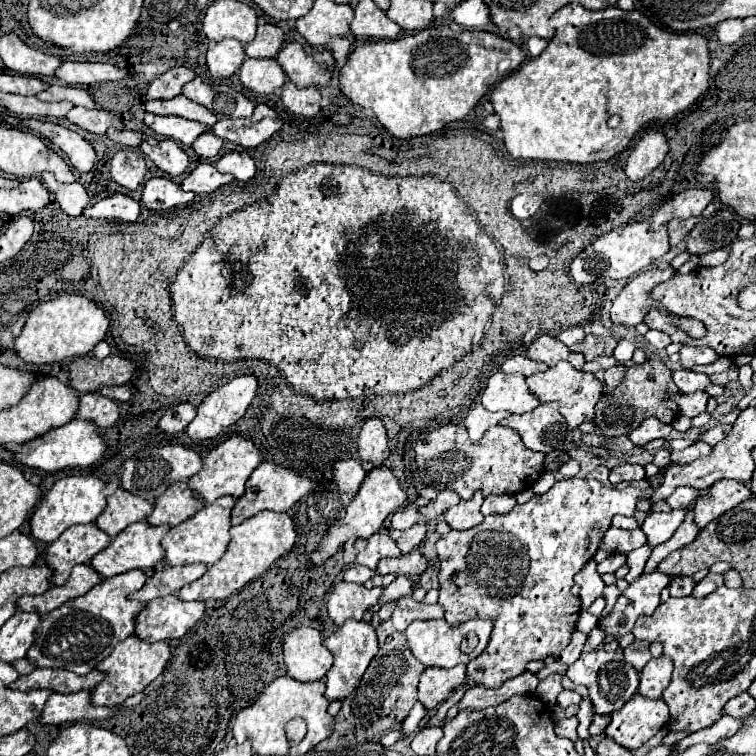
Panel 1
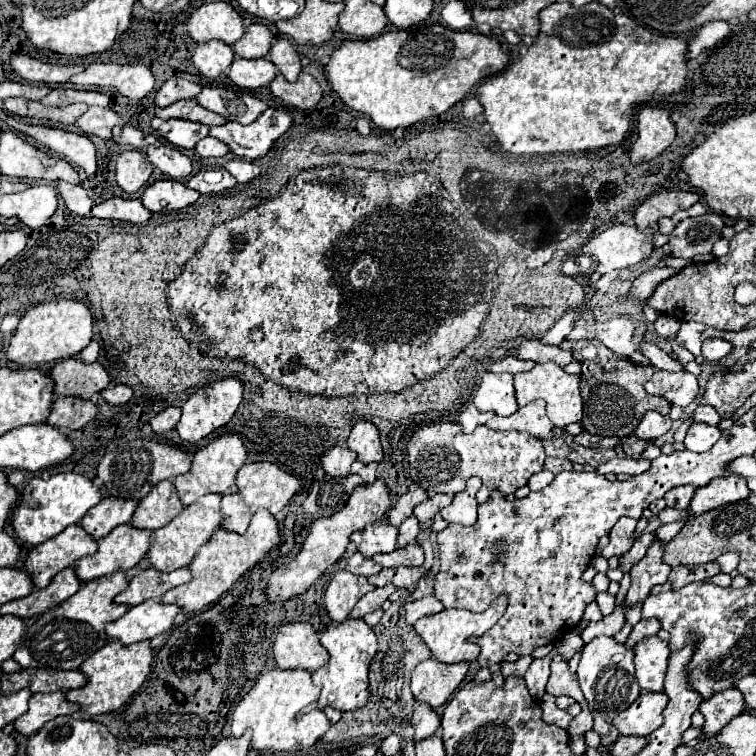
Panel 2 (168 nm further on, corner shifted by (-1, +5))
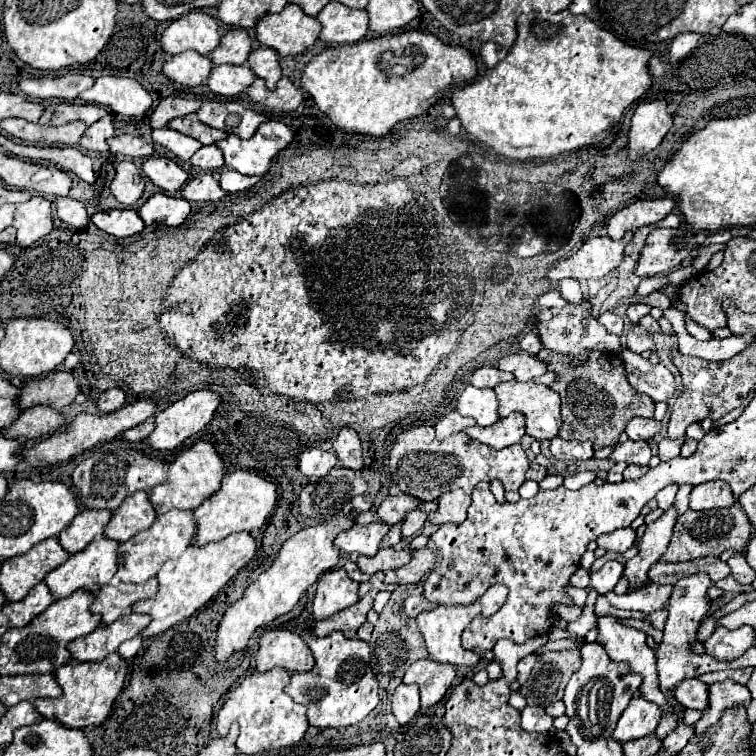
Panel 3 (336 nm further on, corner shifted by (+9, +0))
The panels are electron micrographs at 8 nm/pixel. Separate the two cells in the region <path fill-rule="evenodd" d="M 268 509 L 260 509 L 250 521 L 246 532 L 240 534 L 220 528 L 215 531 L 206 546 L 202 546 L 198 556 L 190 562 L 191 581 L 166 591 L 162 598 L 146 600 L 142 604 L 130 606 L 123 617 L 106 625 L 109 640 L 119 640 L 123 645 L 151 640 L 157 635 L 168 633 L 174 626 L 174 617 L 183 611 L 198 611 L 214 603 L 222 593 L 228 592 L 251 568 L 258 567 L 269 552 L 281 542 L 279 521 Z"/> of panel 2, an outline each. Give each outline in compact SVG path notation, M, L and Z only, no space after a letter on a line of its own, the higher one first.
M263 508L254 513L247 531L242 534L225 528L215 531L207 545L202 546L198 556L190 562L191 581L166 591L160 598L161 602L177 605L182 611L198 611L214 603L222 593L227 594L241 576L251 568L258 567L281 542L281 527L274 518L268 509Z
M159 598L146 600L142 604L130 606L123 617L106 625L109 640L119 640L123 645L151 640L157 635L168 633L174 626L174 617L182 613L182 608L165 604Z

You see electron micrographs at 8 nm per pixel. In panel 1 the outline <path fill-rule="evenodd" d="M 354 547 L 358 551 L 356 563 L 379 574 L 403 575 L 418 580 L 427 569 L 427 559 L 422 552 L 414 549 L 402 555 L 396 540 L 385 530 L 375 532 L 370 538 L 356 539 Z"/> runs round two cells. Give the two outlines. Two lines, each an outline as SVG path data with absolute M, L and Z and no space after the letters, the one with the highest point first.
M385 530L375 532L370 538L356 539L354 547L358 551L356 563L368 566L371 570L377 569L382 558L398 558L402 555L396 540Z
M414 549L398 558L382 558L377 564L376 573L403 575L408 576L409 579L418 580L427 569L427 565L427 559L422 552Z

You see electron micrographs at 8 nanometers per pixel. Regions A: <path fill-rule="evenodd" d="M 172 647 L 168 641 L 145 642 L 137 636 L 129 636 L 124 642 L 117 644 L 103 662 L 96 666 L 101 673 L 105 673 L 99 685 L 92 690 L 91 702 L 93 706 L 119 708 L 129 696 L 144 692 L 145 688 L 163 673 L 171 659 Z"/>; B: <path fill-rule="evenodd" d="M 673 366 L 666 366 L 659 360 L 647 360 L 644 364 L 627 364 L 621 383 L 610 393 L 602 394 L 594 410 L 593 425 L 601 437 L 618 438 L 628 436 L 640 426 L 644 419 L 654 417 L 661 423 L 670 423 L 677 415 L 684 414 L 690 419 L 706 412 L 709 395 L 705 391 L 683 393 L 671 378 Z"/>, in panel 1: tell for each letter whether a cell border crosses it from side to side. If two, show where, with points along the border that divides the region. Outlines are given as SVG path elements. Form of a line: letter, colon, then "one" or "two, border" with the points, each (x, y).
A: one
B: two, border (677, 391), (670, 392), (666, 396), (680, 413)

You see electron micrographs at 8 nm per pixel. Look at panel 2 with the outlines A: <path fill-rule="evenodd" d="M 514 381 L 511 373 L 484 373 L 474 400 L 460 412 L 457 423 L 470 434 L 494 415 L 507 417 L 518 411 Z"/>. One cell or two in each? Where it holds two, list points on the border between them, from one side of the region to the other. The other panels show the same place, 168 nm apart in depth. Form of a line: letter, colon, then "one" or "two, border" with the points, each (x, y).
A: two, border (472, 402), (479, 410), (493, 411), (495, 413)

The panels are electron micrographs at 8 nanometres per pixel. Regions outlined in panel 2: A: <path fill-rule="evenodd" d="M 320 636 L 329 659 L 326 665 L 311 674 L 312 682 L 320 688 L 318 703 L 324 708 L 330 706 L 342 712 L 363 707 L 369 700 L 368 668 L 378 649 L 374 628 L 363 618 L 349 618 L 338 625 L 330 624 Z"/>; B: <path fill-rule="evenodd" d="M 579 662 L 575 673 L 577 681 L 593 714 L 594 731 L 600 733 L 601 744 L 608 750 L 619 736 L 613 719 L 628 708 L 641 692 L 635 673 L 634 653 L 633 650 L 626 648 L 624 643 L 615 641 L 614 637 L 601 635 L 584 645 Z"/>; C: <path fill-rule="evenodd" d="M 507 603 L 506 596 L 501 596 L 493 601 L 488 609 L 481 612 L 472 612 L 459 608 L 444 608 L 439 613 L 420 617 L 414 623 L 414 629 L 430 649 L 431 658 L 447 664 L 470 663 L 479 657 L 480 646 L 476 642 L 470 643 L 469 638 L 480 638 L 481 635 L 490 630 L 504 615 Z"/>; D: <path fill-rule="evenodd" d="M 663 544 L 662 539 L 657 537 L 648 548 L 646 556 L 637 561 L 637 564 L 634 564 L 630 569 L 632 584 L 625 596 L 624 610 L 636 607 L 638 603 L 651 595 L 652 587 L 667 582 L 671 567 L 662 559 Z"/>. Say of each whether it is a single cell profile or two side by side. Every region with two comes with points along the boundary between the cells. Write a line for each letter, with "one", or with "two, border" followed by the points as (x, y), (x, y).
A: one
B: one
C: one
D: one

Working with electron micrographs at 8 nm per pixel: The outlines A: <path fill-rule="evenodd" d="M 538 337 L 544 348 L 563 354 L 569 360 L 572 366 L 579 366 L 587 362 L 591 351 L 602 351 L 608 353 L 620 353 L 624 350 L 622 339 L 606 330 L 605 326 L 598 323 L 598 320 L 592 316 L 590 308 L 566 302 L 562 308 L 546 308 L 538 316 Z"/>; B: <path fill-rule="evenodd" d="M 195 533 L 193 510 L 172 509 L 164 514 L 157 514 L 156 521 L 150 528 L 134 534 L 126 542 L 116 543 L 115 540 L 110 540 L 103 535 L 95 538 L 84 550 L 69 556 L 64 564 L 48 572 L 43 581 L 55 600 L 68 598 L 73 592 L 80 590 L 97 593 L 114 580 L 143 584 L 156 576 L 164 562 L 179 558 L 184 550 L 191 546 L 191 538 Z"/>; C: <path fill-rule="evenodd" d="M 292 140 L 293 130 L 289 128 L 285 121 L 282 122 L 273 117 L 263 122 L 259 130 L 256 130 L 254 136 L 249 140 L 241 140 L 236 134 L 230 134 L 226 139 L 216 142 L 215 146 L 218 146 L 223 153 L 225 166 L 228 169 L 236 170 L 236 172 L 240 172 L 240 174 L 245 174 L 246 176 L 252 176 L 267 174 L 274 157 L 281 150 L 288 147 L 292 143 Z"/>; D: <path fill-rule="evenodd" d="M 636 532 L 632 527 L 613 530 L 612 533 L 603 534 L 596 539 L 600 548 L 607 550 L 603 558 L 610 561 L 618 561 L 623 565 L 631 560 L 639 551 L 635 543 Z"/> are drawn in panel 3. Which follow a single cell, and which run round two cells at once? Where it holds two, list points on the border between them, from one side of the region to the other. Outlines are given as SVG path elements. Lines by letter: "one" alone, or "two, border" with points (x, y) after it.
A: one
B: two, border (119, 543), (117, 569), (114, 574), (116, 579)
C: one
D: two, border (634, 542), (623, 552), (607, 552)

